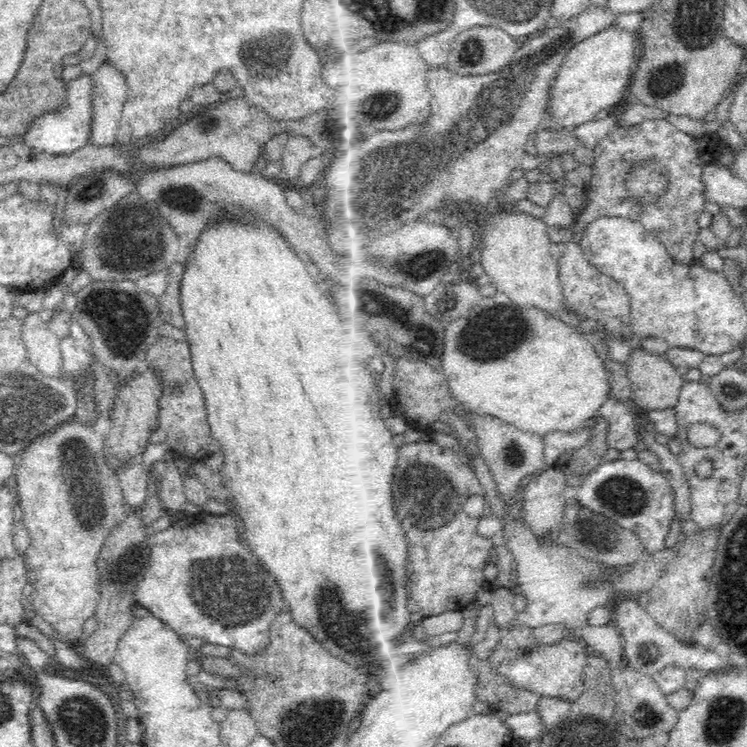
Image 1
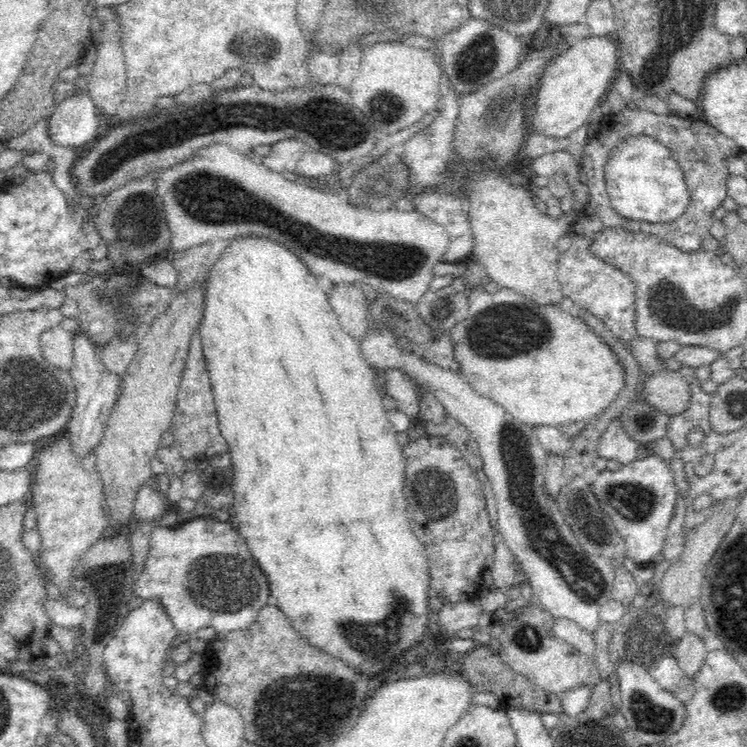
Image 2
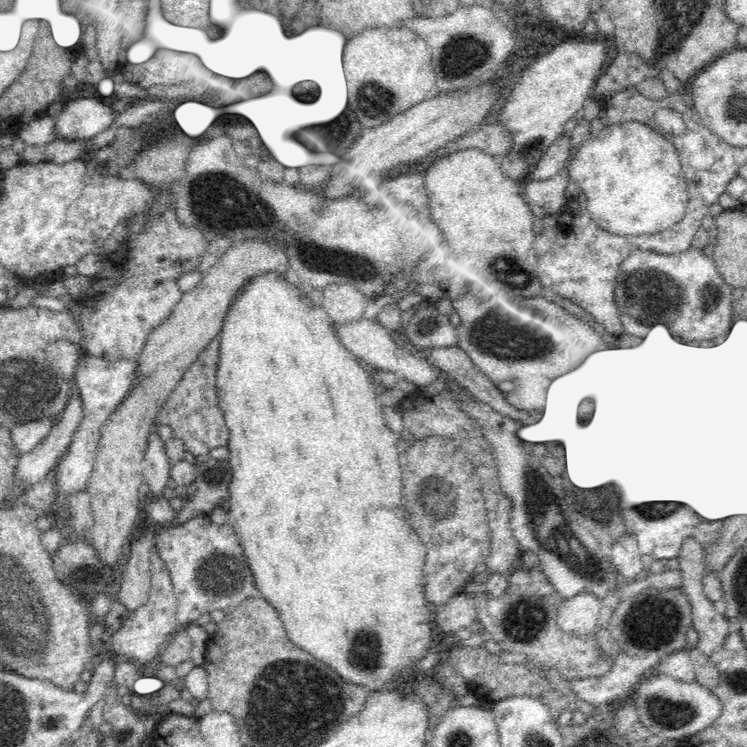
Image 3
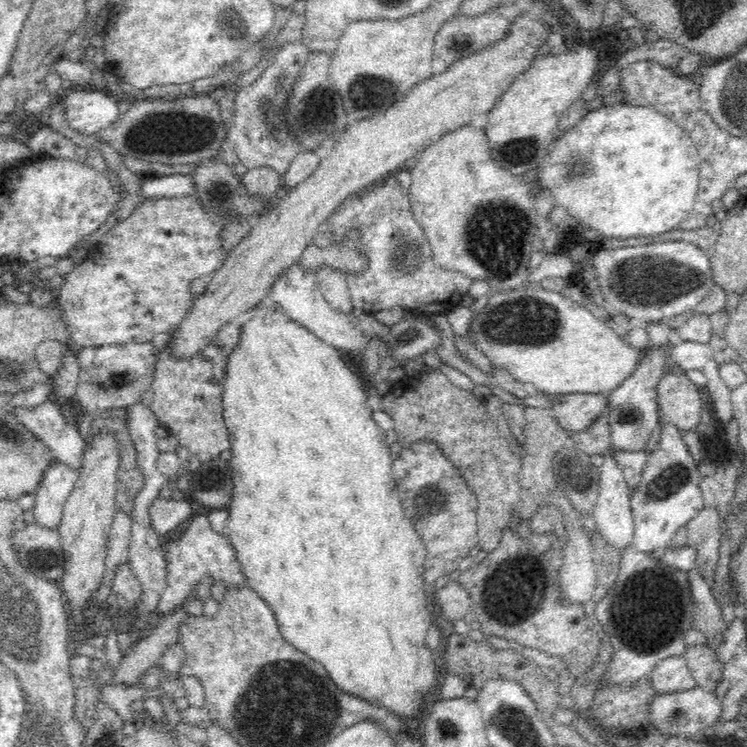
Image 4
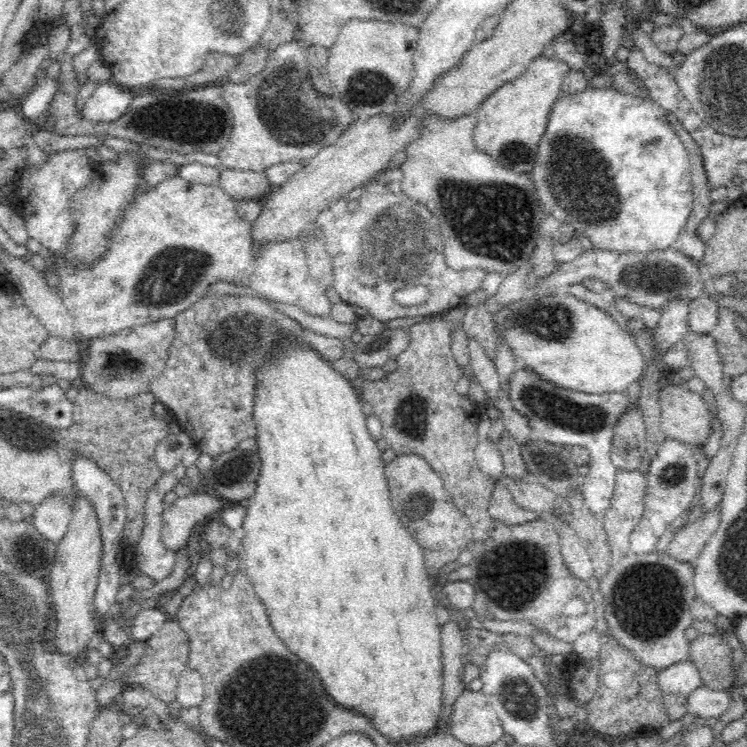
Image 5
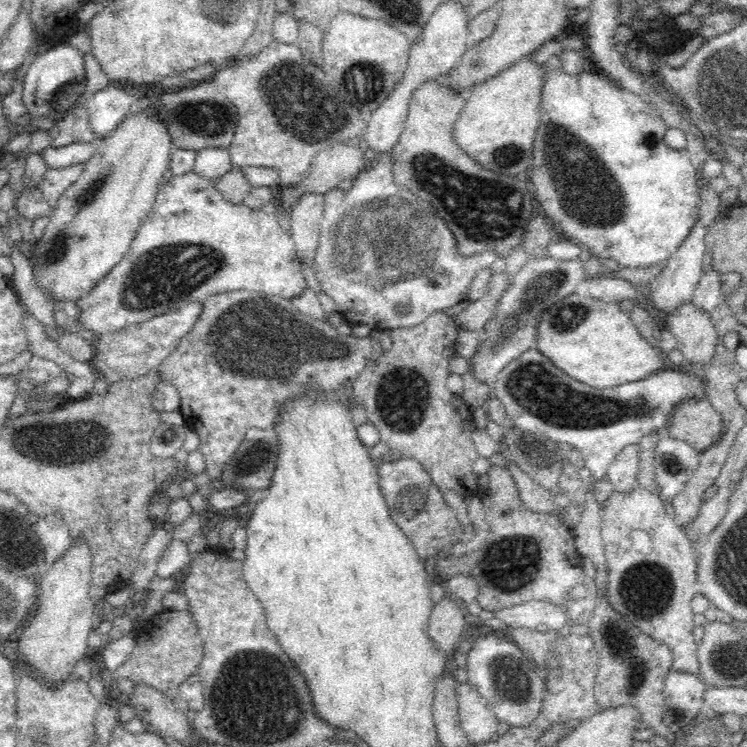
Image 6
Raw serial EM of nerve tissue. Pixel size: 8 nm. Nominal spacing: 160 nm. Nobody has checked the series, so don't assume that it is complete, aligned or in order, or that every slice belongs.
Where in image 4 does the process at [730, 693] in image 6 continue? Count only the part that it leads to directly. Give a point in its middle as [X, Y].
[678, 714]

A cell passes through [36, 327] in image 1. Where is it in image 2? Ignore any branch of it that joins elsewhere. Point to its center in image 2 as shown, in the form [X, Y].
[57, 345]

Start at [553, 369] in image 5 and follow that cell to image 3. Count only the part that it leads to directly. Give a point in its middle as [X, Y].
[543, 357]

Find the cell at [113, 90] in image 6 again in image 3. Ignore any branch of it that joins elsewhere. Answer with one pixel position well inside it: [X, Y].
[85, 118]

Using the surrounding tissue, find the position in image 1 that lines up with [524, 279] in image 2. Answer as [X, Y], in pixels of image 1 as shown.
[515, 279]

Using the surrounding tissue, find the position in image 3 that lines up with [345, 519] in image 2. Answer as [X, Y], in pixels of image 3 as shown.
[338, 513]

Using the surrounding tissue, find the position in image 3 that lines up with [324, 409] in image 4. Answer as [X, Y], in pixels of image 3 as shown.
[329, 403]

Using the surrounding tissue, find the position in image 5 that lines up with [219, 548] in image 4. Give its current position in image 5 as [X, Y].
[225, 546]

